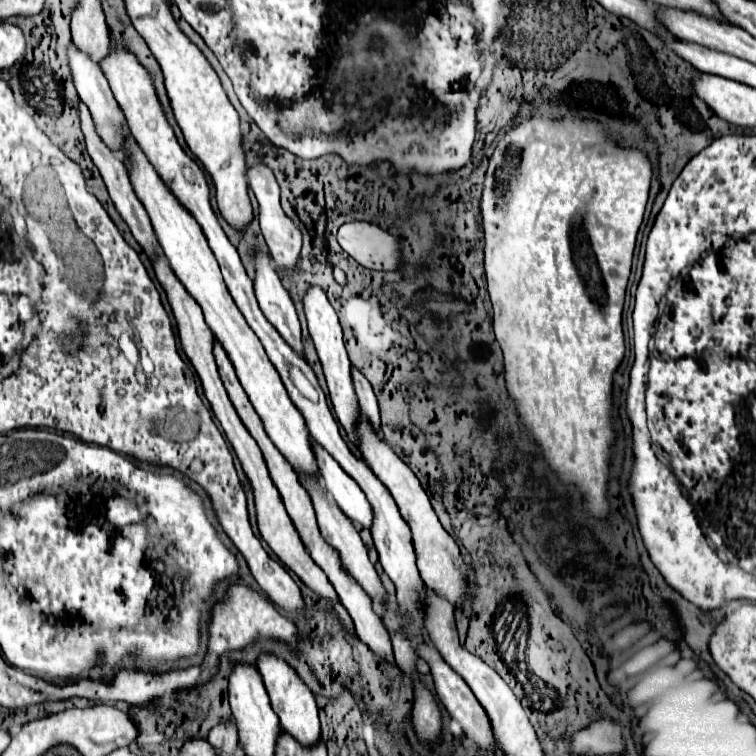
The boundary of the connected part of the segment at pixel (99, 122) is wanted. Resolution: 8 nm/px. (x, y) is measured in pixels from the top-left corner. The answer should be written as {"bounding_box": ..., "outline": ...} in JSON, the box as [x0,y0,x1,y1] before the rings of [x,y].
{"bounding_box":[68,42,126,164],"outline":[[[74,42],[68,46],[68,62],[70,62],[70,72],[72,72],[72,82],[74,82],[76,90],[78,90],[80,100],[84,100],[84,104],[90,108],[92,118],[96,120],[96,128],[98,128],[100,138],[126,164],[126,158],[120,152],[120,142],[122,142],[120,140],[120,134],[122,134],[122,128],[124,128],[124,116],[122,116],[122,112],[118,108],[118,102],[114,100],[114,96],[110,92],[110,86],[108,86],[106,76],[102,74],[100,66],[96,66],[96,62],[86,52],[82,52]]]}

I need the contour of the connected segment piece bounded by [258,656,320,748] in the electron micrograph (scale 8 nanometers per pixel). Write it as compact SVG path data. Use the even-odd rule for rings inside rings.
M260 656L258 658L258 670L264 678L264 686L270 696L270 704L280 718L280 726L286 734L290 734L298 744L304 748L314 748L320 742L320 720L318 720L318 708L316 698L306 688L306 684L298 678L298 674L280 658L276 656Z

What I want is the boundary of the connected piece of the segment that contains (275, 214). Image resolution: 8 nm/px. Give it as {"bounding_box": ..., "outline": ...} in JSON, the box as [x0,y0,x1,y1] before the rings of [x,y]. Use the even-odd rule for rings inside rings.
{"bounding_box":[248,164,302,280],"outline":[[[258,164],[254,168],[248,170],[248,184],[250,188],[254,190],[256,194],[256,200],[260,204],[260,228],[262,228],[262,234],[264,234],[264,240],[268,244],[268,250],[272,254],[272,260],[274,264],[284,272],[284,276],[288,280],[292,280],[292,274],[298,266],[298,260],[300,260],[300,248],[302,248],[302,234],[298,230],[298,226],[284,214],[282,206],[280,206],[280,188],[278,188],[278,182],[272,174],[270,168],[266,168],[264,164]]]}

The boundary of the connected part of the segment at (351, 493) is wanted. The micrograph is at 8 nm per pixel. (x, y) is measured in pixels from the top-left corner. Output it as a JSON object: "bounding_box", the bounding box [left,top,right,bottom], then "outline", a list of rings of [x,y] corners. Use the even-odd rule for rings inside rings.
{"bounding_box":[314,442,374,528],"outline":[[[314,442],[314,448],[316,448],[316,460],[320,464],[320,474],[324,478],[324,486],[328,494],[332,494],[340,510],[350,520],[360,522],[364,528],[372,528],[374,510],[368,498],[364,496],[362,488],[356,484],[356,480],[352,480],[352,476],[348,476],[340,468],[340,464],[328,452],[324,452],[324,448],[320,448],[320,444]]]}

